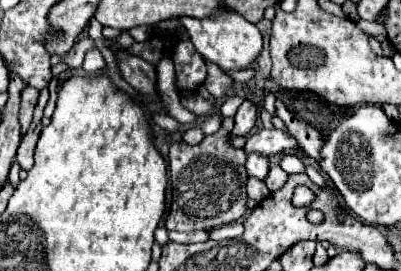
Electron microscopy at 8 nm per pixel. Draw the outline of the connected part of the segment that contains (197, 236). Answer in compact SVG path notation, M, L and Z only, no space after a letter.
M169 231L169 239L175 243L201 243L207 241L207 231L193 231L193 233L179 233L179 231Z

